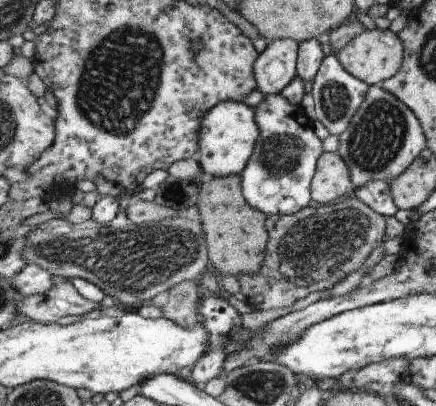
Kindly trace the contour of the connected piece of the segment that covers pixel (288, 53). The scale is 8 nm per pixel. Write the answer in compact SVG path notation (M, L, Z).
M277 38L267 43L254 66L260 92L265 95L283 93L283 89L298 75L299 49L300 43L292 38Z

